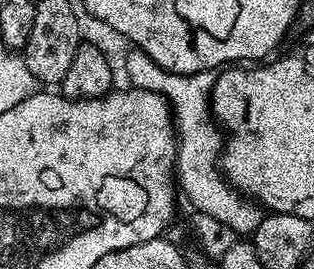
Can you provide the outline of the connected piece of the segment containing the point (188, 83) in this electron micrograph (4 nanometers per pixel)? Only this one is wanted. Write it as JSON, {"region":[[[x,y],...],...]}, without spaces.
{"region":[[[132,48],[130,52],[127,57],[127,77],[131,81],[128,82],[136,89],[160,93],[173,110],[177,142],[175,173],[182,196],[184,193],[188,203],[197,212],[204,213],[204,218],[225,223],[237,235],[254,234],[265,215],[264,210],[254,200],[244,197],[240,190],[232,188],[219,166],[225,137],[211,111],[211,87],[215,83],[216,74],[211,71],[190,75],[170,73],[157,67],[157,63],[153,63],[145,51]]]}

